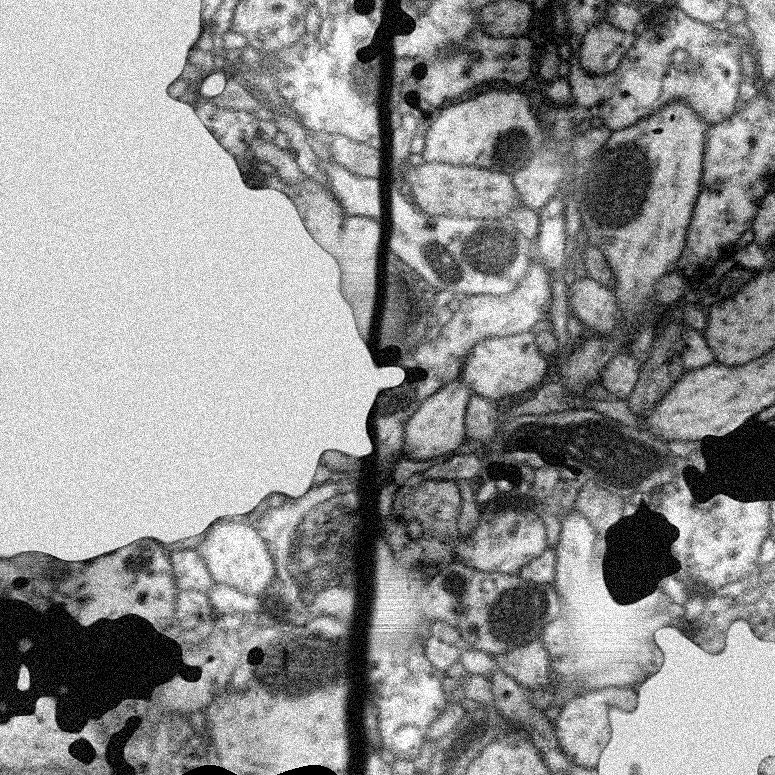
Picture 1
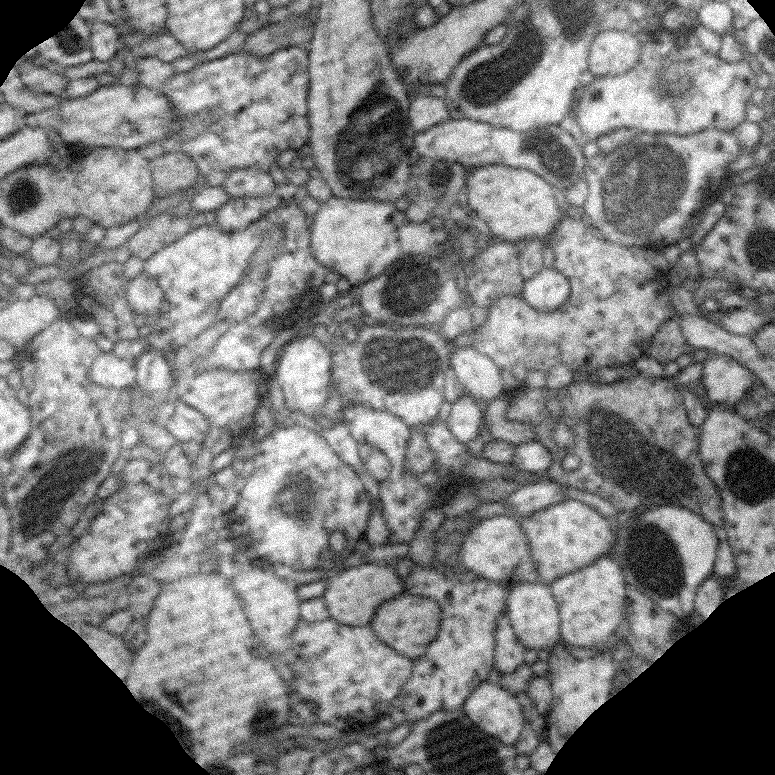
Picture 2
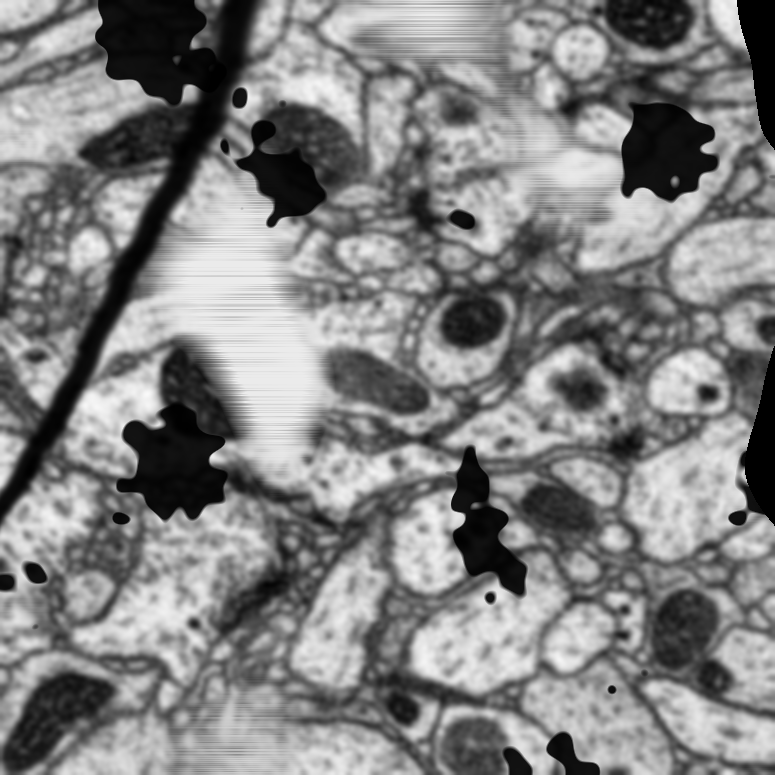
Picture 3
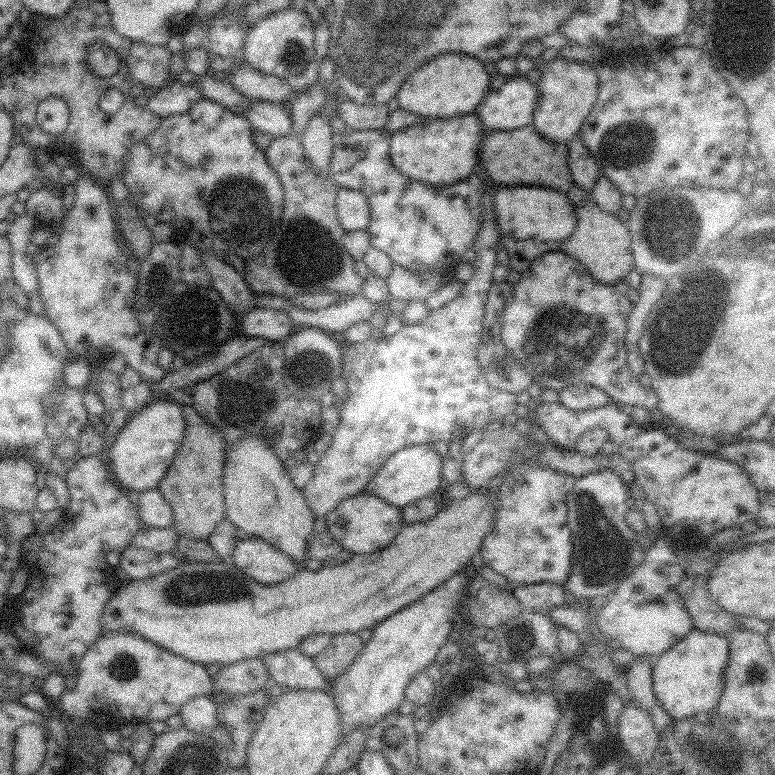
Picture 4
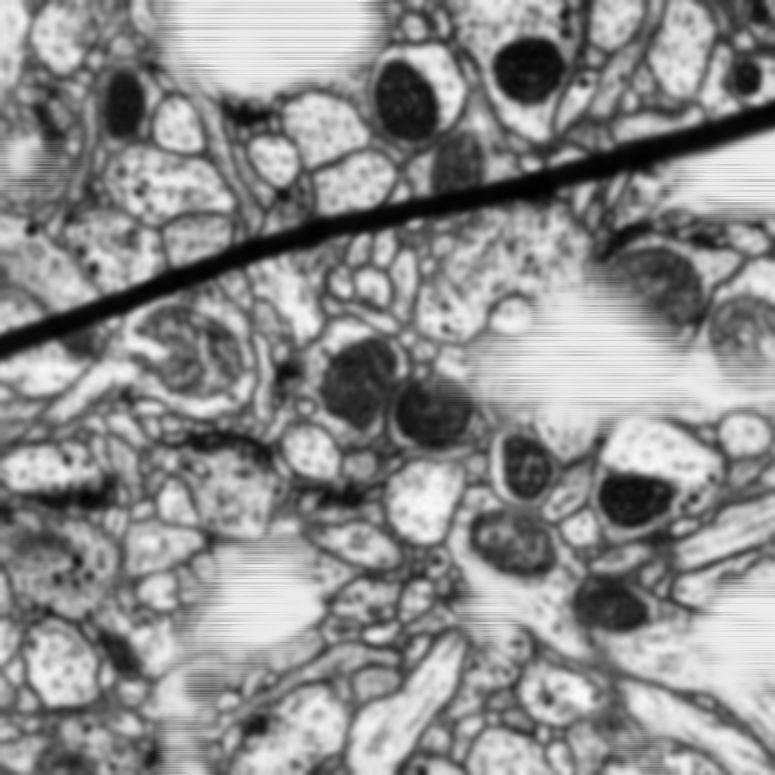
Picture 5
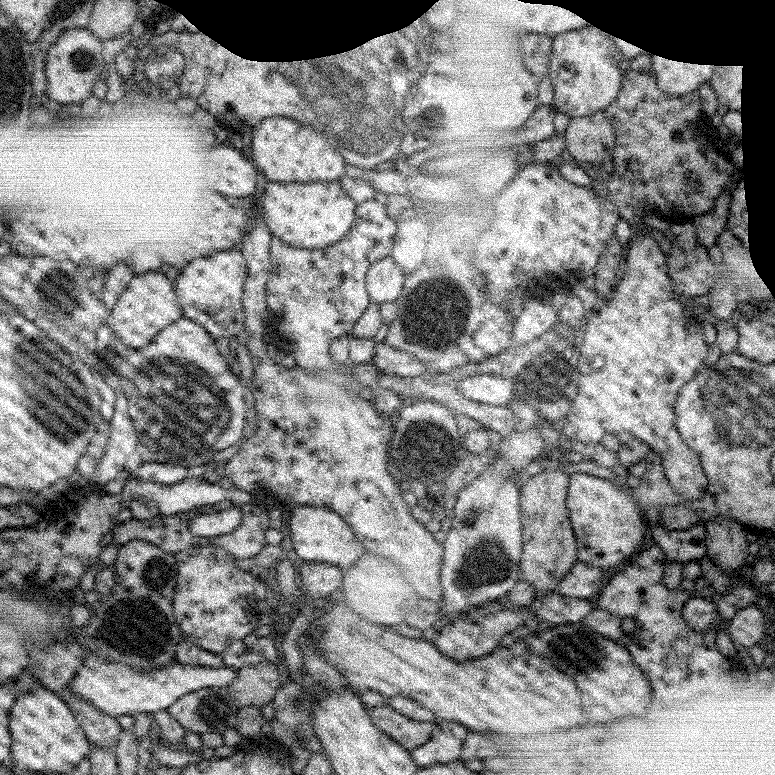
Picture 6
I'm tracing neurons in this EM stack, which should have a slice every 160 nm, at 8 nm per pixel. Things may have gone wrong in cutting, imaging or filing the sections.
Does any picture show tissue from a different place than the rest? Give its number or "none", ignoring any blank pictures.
3

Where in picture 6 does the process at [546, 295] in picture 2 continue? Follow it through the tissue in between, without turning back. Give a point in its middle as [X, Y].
[496, 390]

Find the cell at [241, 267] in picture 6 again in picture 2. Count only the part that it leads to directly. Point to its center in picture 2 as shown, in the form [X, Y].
[497, 546]

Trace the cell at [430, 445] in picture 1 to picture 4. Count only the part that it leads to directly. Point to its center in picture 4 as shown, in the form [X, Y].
[413, 472]

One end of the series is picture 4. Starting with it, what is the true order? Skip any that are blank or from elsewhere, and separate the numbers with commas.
4, 6, 1, 5, 2

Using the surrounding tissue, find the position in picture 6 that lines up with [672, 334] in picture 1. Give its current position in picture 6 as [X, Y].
[439, 736]

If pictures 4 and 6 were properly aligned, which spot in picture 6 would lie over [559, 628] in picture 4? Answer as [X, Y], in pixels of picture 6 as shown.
[180, 698]

